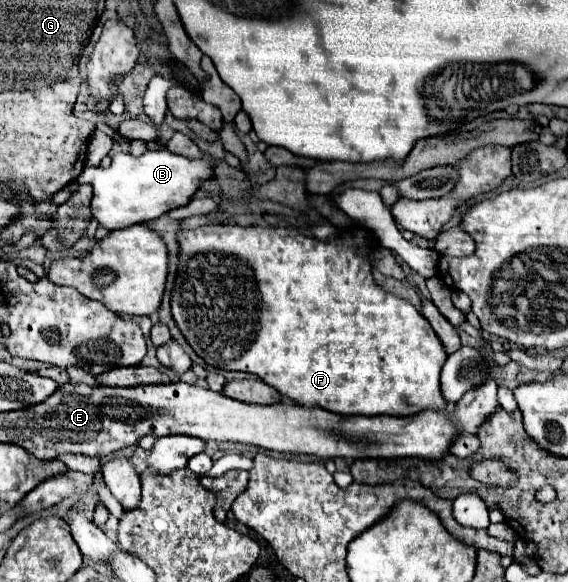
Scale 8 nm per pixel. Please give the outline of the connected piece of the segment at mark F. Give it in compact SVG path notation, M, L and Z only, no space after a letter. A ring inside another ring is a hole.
M206 225L196 229L182 229L176 235L180 253L178 253L178 275L172 289L172 317L194 349L198 357L202 357L210 367L218 367L224 371L246 371L258 375L264 383L278 389L284 397L306 405L306 407L322 407L326 411L334 411L340 415L416 415L420 411L438 411L446 407L446 399L440 391L440 369L446 361L446 353L442 349L440 339L434 335L430 323L414 309L414 305L406 299L400 299L382 287L376 285L372 277L372 263L368 253L378 247L378 239L368 229L350 229L342 235L330 237L330 241L318 241L312 237L300 235L296 229L284 227L240 227L240 225Z

